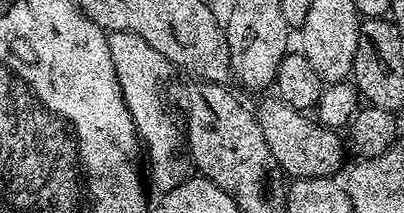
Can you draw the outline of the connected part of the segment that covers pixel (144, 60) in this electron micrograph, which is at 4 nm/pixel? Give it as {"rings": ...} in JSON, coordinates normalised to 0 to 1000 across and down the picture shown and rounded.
{"rings":[[[314,146],[267,155],[272,272],[280,277],[282,329],[290,333],[292,394],[302,451],[319,502],[322,545],[332,563],[334,606],[347,638],[356,700],[364,695],[374,854],[386,906],[403,915],[436,887],[468,817],[468,761],[458,728],[458,629],[450,596],[431,573],[403,488],[403,404],[431,343],[421,286],[374,225],[349,169]]]}

